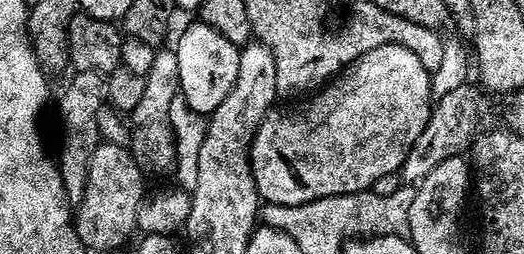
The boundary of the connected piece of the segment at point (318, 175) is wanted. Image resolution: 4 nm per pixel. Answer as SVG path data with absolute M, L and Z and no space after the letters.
M383 44L379 48L371 48L371 52L359 56L357 61L346 66L328 85L318 89L316 93L310 97L314 98L310 100L309 106L303 107L302 110L280 110L280 108L270 110L269 113L266 114L265 119L261 121L261 126L257 130L258 139L263 140L263 138L269 138L269 158L265 154L259 155L258 158L256 155L255 158L255 177L257 179L258 195L263 196L265 202L298 206L304 202L314 202L320 198L326 198L327 196L354 194L360 190L368 190L376 187L376 182L379 181L384 174L396 175L398 171L400 171L402 164L405 163L407 152L411 152L411 144L415 144L415 140L419 140L419 132L423 132L423 128L429 119L429 111L431 109L429 78L431 78L430 71L425 70L423 64L419 64L419 56L415 56L415 52L411 52L399 44Z

